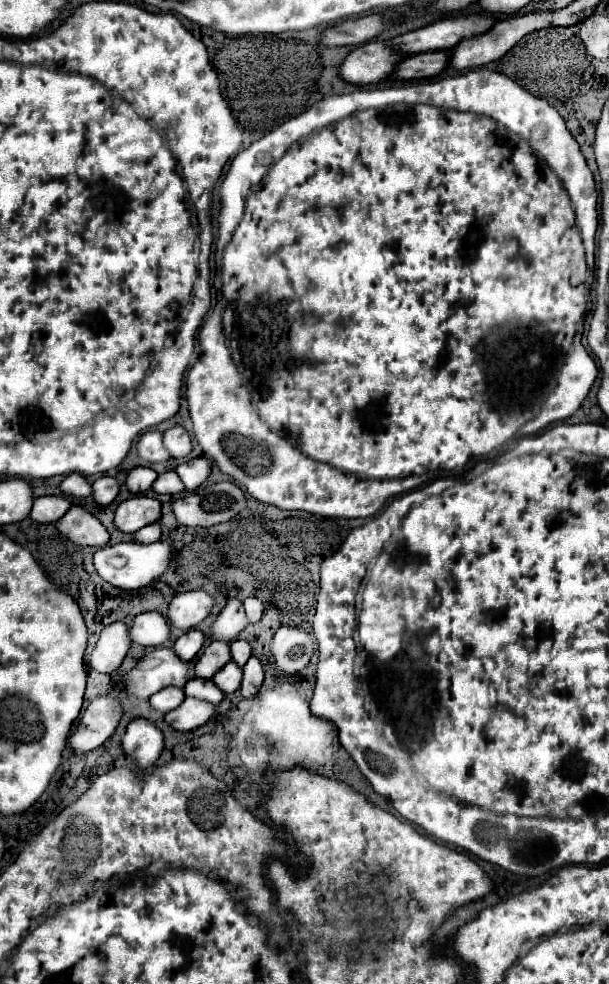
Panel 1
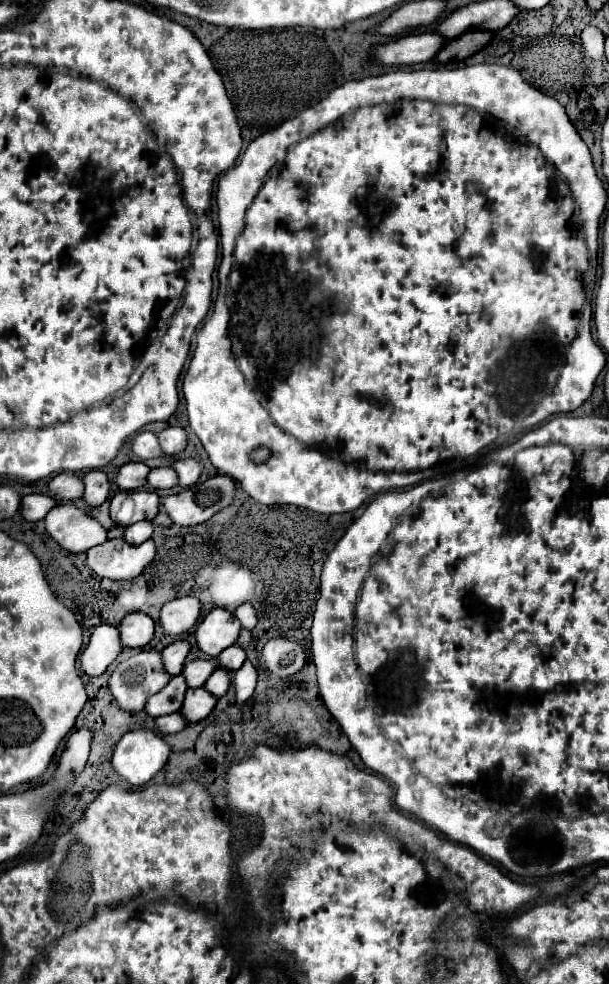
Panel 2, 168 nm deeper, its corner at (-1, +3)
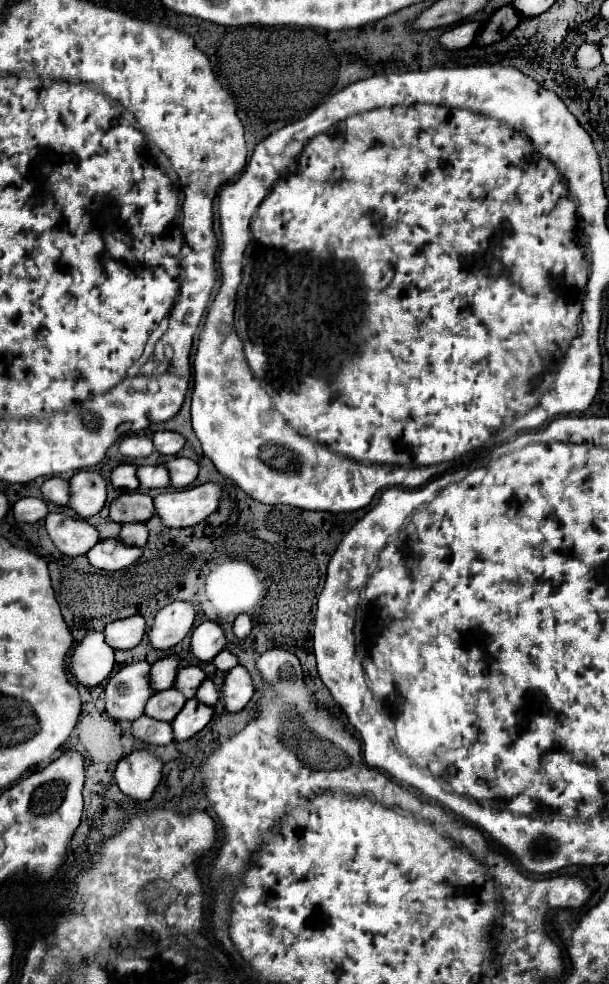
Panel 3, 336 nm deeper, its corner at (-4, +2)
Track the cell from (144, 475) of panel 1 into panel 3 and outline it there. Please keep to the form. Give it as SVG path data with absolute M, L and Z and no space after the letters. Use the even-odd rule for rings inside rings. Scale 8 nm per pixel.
M120 464L118 468L114 468L110 480L112 480L112 486L126 492L126 490L138 490L140 482L138 482L138 476L136 476L136 470L138 466L134 464Z

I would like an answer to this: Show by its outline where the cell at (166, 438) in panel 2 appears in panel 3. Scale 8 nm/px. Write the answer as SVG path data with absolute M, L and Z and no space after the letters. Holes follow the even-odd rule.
M156 432L154 434L154 446L160 454L166 454L166 456L176 456L182 448L184 448L184 436L178 434L178 432Z

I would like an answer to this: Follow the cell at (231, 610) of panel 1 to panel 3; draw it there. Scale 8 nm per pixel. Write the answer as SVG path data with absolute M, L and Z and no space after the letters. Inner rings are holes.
M202 622L194 632L192 632L192 652L198 660L210 662L218 652L222 652L228 644L226 632L218 622Z

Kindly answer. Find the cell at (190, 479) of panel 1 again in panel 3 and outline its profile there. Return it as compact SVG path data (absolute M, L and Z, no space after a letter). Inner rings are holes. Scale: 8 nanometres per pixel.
M172 458L168 460L166 468L170 472L170 482L174 488L186 488L198 476L198 464L190 458Z

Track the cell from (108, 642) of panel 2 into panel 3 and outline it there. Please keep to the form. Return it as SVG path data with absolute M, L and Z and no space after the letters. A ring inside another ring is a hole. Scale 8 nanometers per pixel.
M90 632L74 650L72 660L70 660L70 672L74 674L74 678L84 684L84 686L98 686L104 678L108 678L108 674L114 668L114 650L106 644L104 634L102 632Z

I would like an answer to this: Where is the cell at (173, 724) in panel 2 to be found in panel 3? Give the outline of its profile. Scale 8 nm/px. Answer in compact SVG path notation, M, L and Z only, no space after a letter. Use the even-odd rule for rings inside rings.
M140 716L138 720L132 722L132 734L146 744L170 744L174 740L172 734L172 724L170 722L160 722L148 716Z

